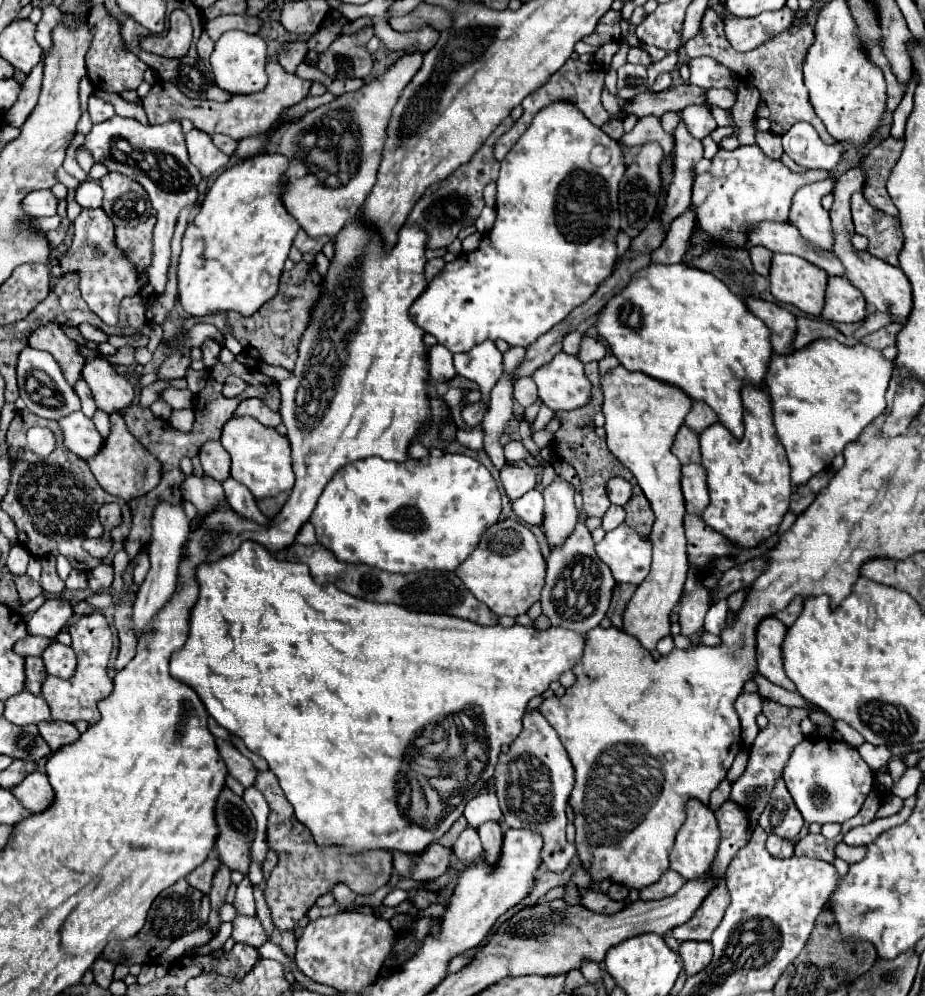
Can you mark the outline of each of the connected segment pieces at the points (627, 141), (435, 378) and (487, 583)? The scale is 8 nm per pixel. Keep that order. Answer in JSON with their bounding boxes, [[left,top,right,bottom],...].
[[620,116,672,156],[430,344,456,382],[456,520,546,616]]

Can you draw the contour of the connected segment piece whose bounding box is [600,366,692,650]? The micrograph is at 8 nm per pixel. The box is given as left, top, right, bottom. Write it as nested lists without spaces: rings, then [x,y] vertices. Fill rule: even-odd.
[[[622,366],[612,368],[606,374],[602,374],[600,388],[602,388],[602,396],[604,396],[602,412],[606,418],[604,430],[606,430],[608,450],[634,474],[634,478],[638,480],[638,486],[642,488],[644,496],[648,496],[648,502],[656,514],[656,522],[650,532],[650,542],[652,542],[652,552],[654,552],[652,570],[646,576],[646,580],[636,588],[634,596],[628,600],[626,610],[622,614],[622,620],[624,620],[622,630],[626,634],[638,638],[646,650],[654,650],[654,644],[662,636],[672,636],[670,634],[670,614],[680,600],[680,594],[682,594],[684,582],[686,582],[686,574],[688,574],[686,536],[684,536],[684,526],[682,526],[682,518],[684,518],[686,510],[684,510],[682,490],[678,484],[680,462],[670,452],[670,446],[674,442],[678,428],[684,424],[686,414],[692,408],[692,400],[686,400],[686,396],[682,396],[682,392],[678,392],[678,388],[670,388],[668,384],[658,384],[658,380],[650,380],[650,376],[642,376],[640,372],[626,372],[626,368],[622,368]]]

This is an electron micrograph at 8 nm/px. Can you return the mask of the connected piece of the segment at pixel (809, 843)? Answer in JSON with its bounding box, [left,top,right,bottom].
[796,834,838,862]

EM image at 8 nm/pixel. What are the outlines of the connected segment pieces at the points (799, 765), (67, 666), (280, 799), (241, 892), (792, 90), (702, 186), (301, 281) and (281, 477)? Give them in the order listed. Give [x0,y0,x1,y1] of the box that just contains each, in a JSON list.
[[782,738,874,824],[42,642,76,680],[256,772,392,930],[232,880,256,916],[684,8,836,144],[692,146,828,248],[226,262,322,370],[220,416,296,498]]

